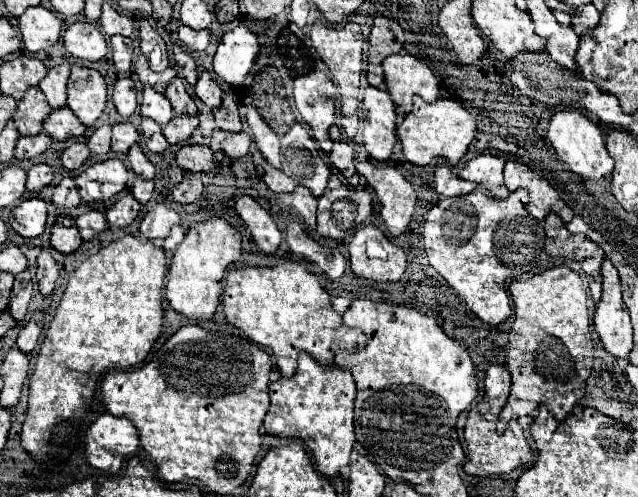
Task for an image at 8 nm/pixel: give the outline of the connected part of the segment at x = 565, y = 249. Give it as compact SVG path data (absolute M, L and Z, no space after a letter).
M548 215L544 219L546 231L546 253L550 257L568 257L582 263L586 277L590 279L590 287L600 285L600 263L604 259L604 251L584 235L572 235L564 221L558 215Z

